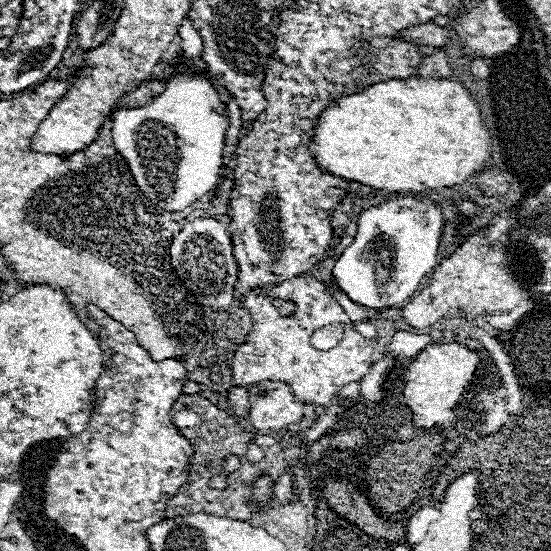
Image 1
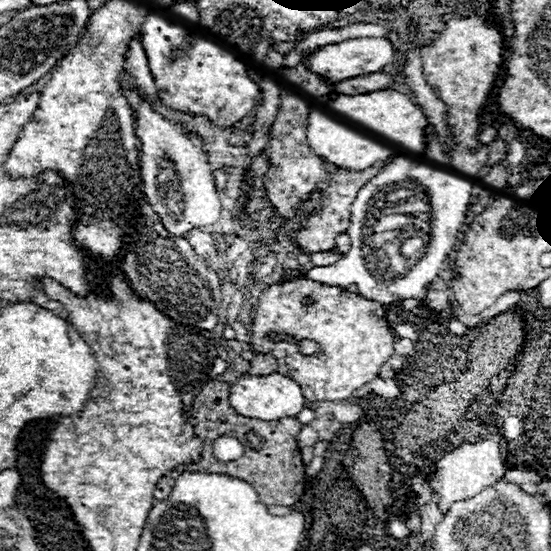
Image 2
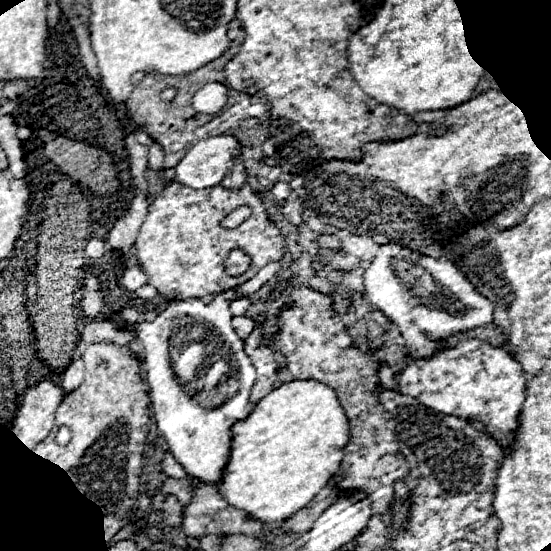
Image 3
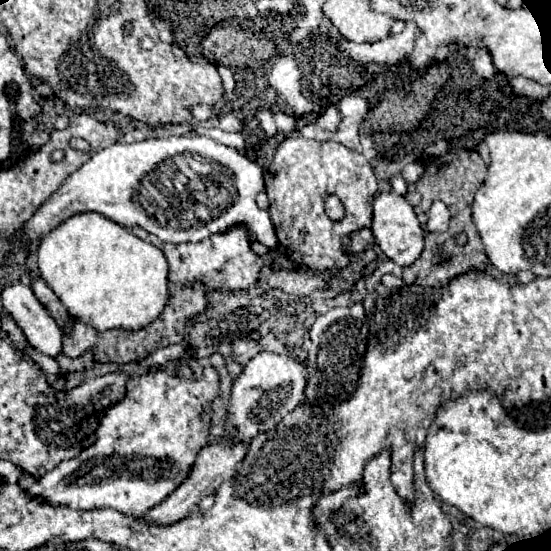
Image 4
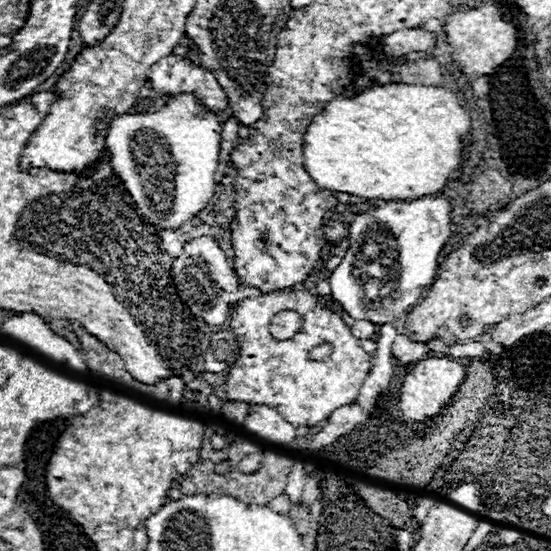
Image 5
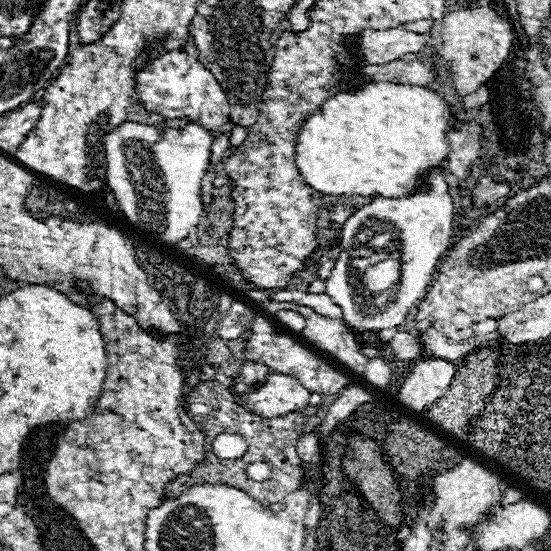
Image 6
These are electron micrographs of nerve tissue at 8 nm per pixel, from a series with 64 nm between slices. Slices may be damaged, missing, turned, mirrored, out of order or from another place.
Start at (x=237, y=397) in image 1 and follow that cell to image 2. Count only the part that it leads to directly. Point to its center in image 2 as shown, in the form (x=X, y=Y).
(x=265, y=363)

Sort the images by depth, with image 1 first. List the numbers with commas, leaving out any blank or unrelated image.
1, 5, 6, 3, 2, 4

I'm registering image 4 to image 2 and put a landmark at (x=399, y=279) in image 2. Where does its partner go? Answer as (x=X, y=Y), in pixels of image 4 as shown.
(x=232, y=165)

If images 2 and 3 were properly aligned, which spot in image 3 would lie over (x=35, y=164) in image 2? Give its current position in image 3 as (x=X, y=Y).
(x=534, y=210)

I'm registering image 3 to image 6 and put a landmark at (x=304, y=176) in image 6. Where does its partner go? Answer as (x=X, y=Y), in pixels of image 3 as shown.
(x=312, y=385)

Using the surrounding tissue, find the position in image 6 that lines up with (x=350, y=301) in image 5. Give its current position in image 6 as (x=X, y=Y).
(x=345, y=304)

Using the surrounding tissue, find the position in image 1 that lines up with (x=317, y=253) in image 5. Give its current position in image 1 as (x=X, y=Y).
(x=321, y=242)

